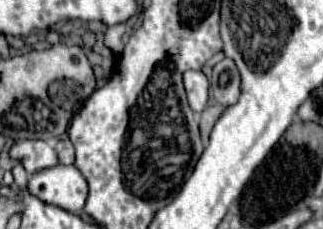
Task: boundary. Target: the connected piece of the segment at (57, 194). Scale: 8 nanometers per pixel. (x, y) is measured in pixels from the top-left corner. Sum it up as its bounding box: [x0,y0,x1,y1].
[30,165,88,213]

